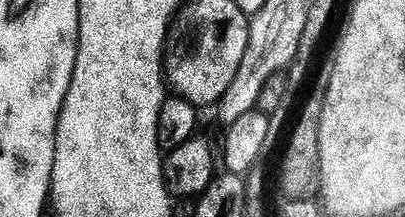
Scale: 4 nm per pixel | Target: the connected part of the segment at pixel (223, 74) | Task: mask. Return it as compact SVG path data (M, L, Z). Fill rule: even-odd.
M250 21L236 22L232 26L234 34L228 34L224 38L228 38L226 42L216 42L216 46L210 44L210 48L195 48L188 50L186 56L174 54L165 59L164 77L167 81L169 89L179 98L183 98L196 108L202 106L214 107L221 103L226 95L227 90L238 79L238 72L244 54L247 50L250 40Z

